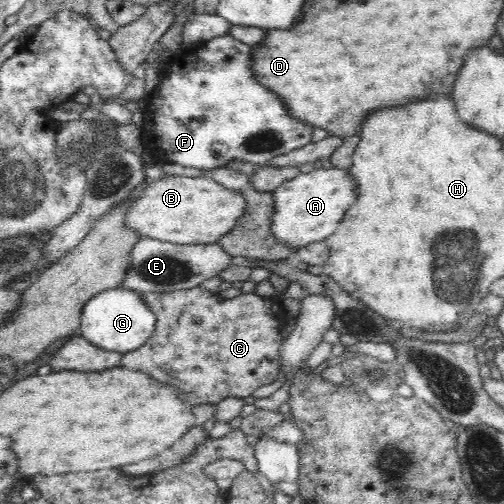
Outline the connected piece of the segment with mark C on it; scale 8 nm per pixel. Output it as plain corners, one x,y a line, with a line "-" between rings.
188,286
186,289
173,290
170,292
140,292
144,303
148,305
148,308
156,315
156,328
152,333
152,336
140,348
131,350
124,353
121,358
121,364
124,368
132,368
132,370
142,370
142,372
148,372
152,378
164,382
166,385
172,385
174,389
178,389
180,393
184,393
185,400
189,400
193,406
205,405
205,404
218,404
222,400
228,400
228,398
238,398
240,400
250,396
257,388
264,386
264,384
270,384
278,378
279,366
280,366
280,351
283,340
285,339
288,328
292,325
291,314
286,313
284,306
278,297
275,298
263,298
256,293
256,290
235,296
231,299
221,299
218,294
214,294
200,286

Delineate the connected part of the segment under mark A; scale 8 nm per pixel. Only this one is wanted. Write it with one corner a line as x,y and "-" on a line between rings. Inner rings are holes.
340,168
315,169
313,172
300,173
276,188
271,193
274,197
271,216
271,233
274,238
290,248
299,249
332,236
345,212
358,200
358,187
349,172

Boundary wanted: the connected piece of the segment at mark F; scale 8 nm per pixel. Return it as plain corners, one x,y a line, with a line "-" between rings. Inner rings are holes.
230,34
215,36
210,40
205,40
199,47
191,48
184,51
177,51
170,56
168,66
160,72
160,81
155,92
149,96
147,106
144,109
147,119
144,121
142,128
144,147
155,157
156,160
175,163
183,167
202,169
203,171
214,170
225,167
228,162
252,162
253,164
268,164
270,160
284,156
288,152
298,150
312,143
312,127
301,120
290,116
287,108
282,104
277,94
264,88
255,78
254,60
251,58
251,47
244,44
241,40
234,38

